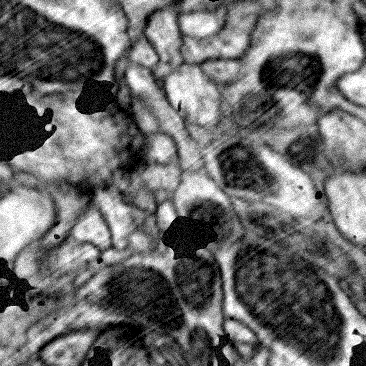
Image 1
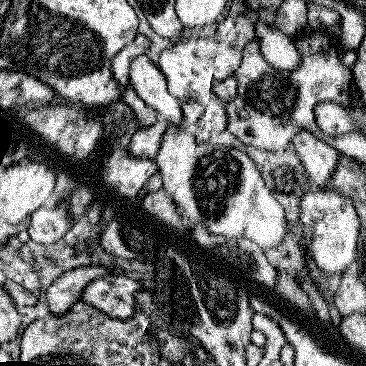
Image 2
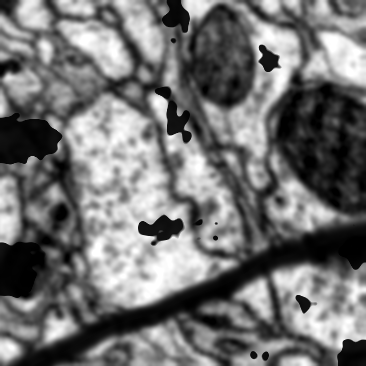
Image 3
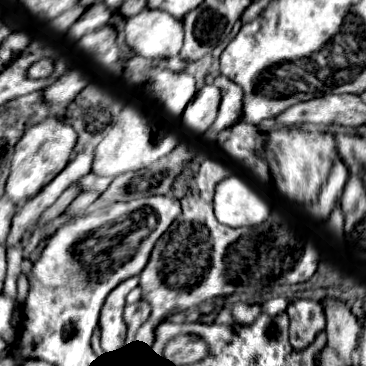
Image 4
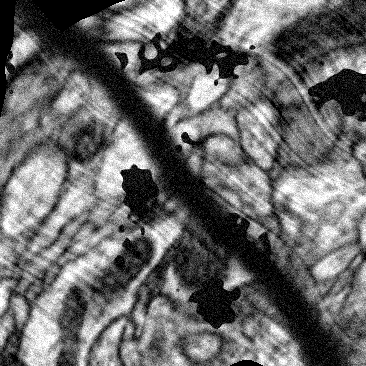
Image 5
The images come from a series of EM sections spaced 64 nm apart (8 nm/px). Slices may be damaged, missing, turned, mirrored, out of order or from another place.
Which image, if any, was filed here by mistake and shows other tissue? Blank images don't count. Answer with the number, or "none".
3

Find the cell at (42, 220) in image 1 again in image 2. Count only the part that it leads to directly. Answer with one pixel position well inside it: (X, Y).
(3, 206)

